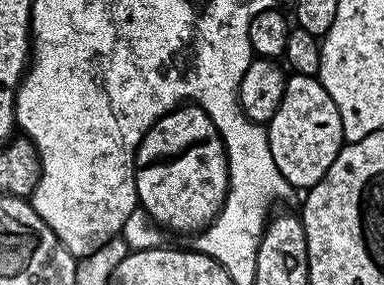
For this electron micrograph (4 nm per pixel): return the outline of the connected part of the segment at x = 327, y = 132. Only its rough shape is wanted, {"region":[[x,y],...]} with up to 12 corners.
{"region":[[290,75],[267,125],[290,189],[327,174],[345,139],[316,76]]}

